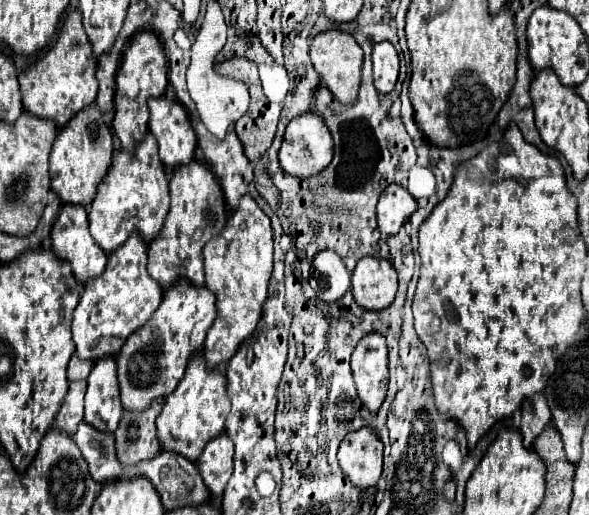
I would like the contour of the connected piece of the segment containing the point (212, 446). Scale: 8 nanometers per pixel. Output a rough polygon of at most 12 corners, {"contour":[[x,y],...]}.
{"contour":[[212,439],[198,459],[212,497],[220,497],[234,469],[234,443]]}

